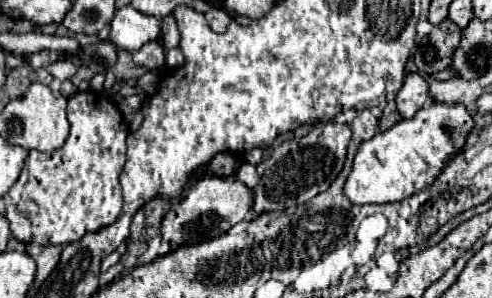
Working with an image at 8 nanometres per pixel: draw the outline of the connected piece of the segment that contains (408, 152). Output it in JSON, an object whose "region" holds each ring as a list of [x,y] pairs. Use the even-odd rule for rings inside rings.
{"region":[[[432,103],[422,107],[412,119],[402,119],[384,133],[358,145],[352,171],[344,183],[344,195],[356,203],[394,203],[426,189],[446,167],[452,155],[462,151],[462,145],[474,127],[472,115],[464,105]]]}

